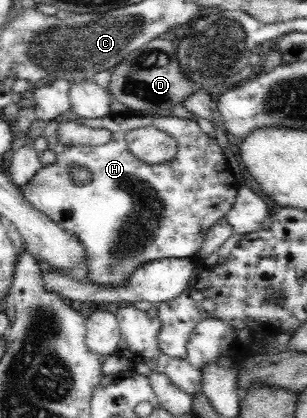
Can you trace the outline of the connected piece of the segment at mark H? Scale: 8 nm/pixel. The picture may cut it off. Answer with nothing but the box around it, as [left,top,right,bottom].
[21,110,237,288]

